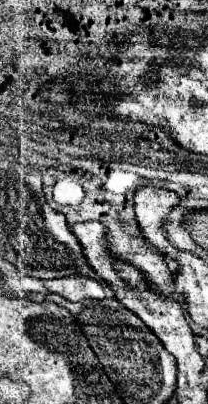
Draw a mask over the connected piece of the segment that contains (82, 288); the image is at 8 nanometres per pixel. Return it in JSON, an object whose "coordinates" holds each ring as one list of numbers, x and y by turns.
{"coordinates":[[68,276,68,278,56,278,56,280,44,280,44,288,50,294,58,294,70,302,80,302,86,298,104,300,104,286,100,280,94,280,90,276]]}

